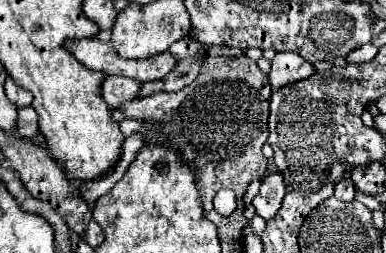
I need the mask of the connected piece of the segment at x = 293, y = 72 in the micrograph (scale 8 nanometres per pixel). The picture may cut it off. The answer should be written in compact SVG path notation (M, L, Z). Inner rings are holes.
M278 52L272 58L272 70L270 70L270 84L272 90L278 90L280 86L310 78L314 74L314 66L292 52Z

